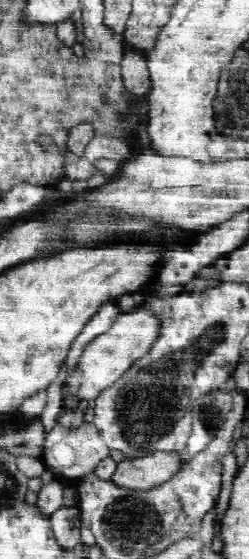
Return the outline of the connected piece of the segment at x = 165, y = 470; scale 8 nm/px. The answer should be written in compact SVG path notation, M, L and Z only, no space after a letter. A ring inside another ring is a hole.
M187 447L180 450L154 450L136 458L124 458L111 479L128 488L152 488L170 480L190 460Z

